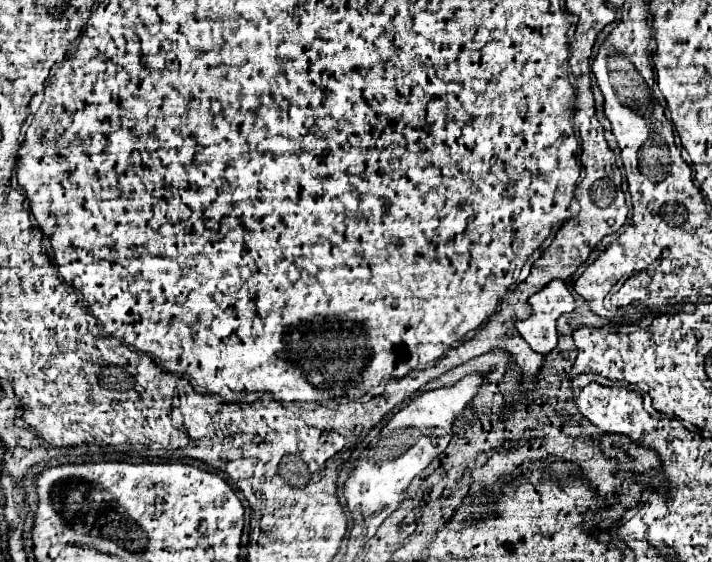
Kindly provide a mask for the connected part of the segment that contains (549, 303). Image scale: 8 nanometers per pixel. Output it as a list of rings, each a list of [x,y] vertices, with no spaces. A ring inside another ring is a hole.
[[[554,279],[532,295],[528,303],[532,305],[532,315],[526,321],[516,323],[516,329],[534,351],[546,355],[558,343],[556,319],[562,313],[572,311],[572,295],[562,279]]]

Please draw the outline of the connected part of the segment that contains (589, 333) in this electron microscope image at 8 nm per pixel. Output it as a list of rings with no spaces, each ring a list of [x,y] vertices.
[[[580,327],[574,331],[572,337],[578,351],[588,351],[590,345],[594,345],[594,327]]]

